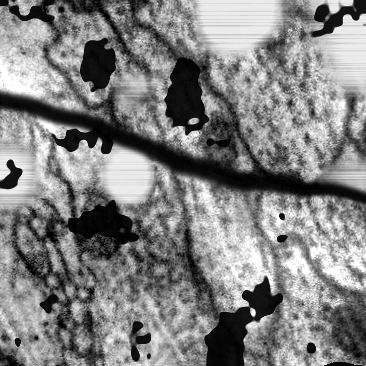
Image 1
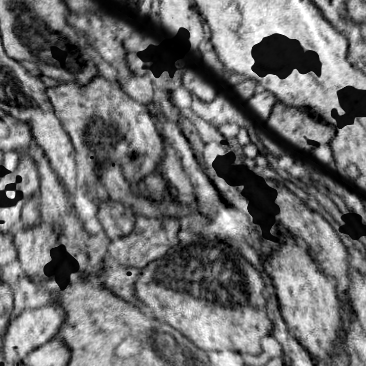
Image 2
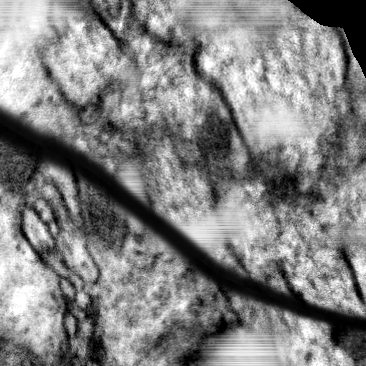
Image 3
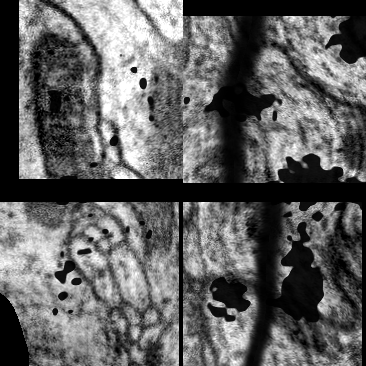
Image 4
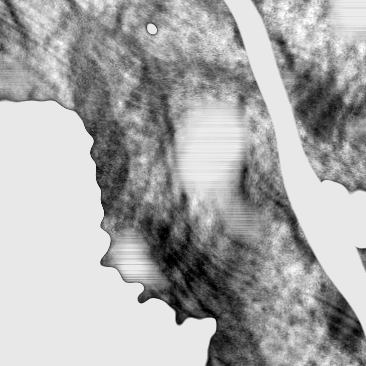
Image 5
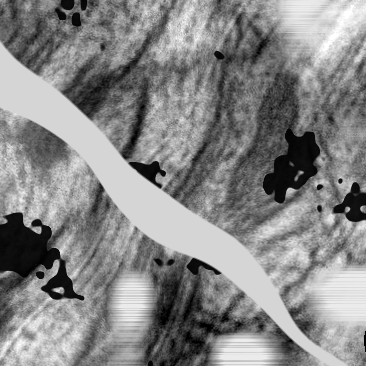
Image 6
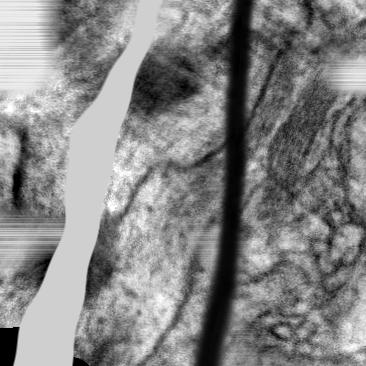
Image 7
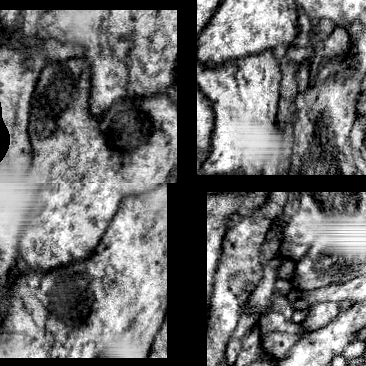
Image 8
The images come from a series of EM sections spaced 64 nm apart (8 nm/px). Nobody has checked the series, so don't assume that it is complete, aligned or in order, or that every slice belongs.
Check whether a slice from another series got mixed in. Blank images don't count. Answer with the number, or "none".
2

